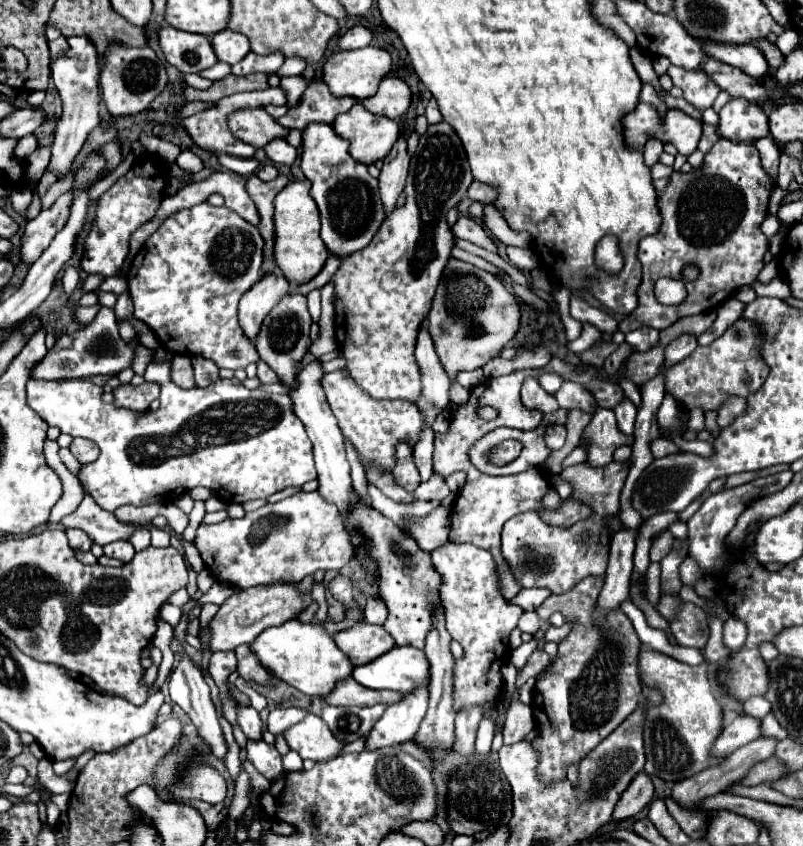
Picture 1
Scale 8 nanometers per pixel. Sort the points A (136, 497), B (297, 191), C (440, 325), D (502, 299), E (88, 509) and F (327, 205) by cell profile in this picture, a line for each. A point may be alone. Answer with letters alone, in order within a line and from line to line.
A
B
C D
E
F

